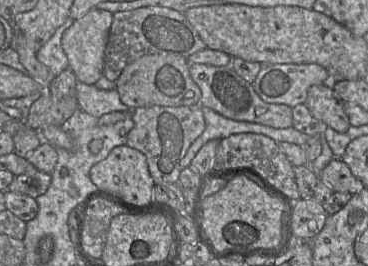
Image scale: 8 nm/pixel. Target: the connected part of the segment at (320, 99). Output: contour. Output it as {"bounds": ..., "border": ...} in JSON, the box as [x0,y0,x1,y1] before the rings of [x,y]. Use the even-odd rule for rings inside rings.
{"bounds":[304,85,350,133],"border":[[[325,85],[311,86],[304,105],[312,116],[339,133],[345,133],[350,123],[343,110],[343,102],[333,89]]]}

